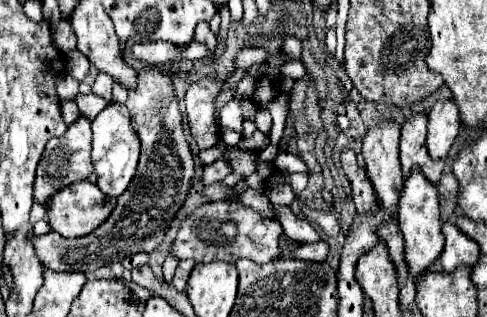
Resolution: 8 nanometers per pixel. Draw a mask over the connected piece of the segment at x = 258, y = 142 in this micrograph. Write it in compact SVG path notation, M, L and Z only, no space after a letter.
M256 130L252 135L252 138L248 140L241 139L239 143L236 145L236 148L245 149L256 149L256 150L264 150L267 145L270 143L270 140L259 130Z

